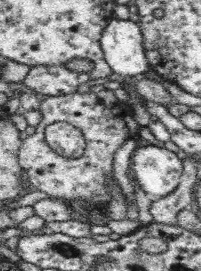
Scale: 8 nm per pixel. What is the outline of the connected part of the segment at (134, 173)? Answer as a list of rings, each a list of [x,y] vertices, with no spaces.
[[[136,146],[129,156],[129,180],[134,180],[153,201],[176,190],[182,173],[182,161],[165,147]]]

